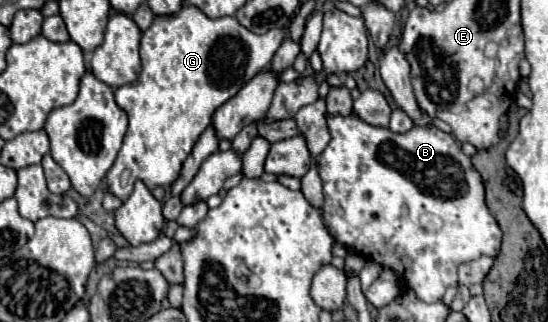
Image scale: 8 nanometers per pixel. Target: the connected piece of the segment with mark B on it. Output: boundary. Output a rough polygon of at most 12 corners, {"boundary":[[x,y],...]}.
{"boundary":[[327,114],[327,230],[423,302],[495,258],[459,142]]}

